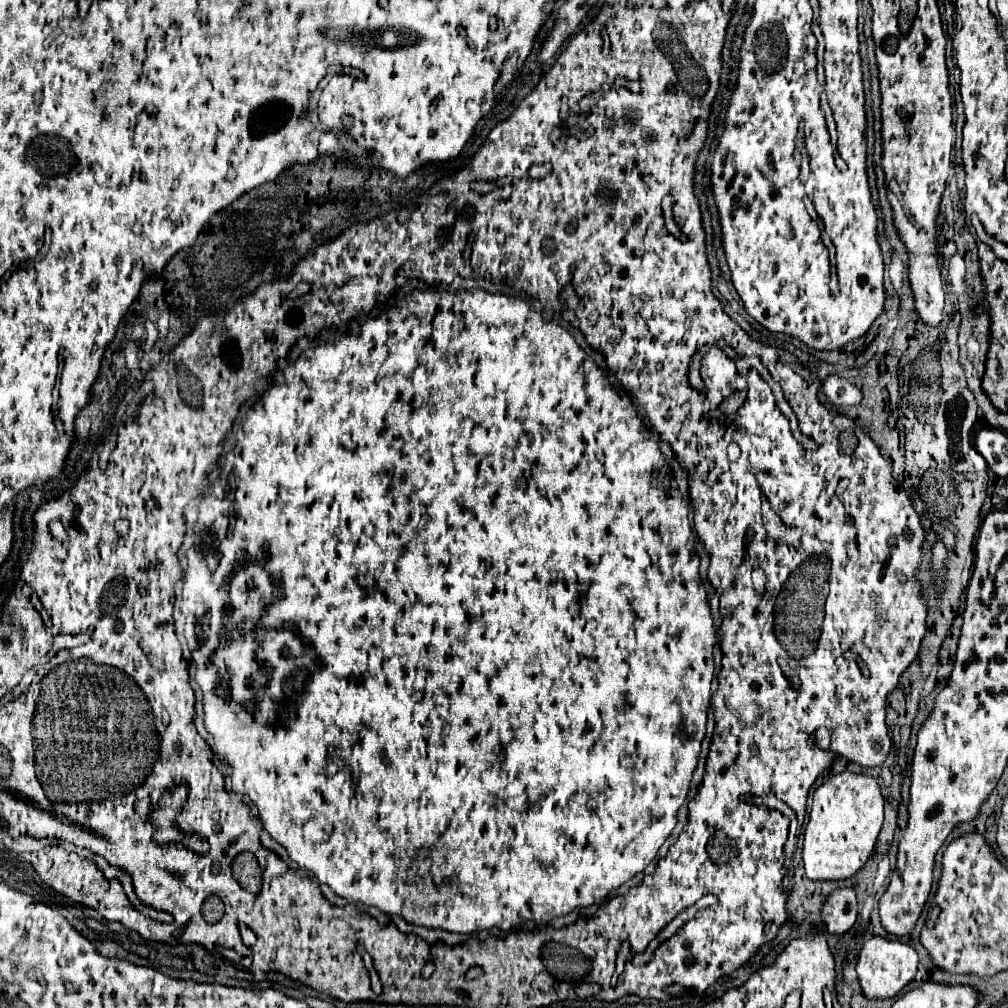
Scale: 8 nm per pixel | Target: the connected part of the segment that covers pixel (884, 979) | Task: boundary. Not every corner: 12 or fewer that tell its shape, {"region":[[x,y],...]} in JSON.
{"region":[[869,938],[857,980],[869,1000],[897,996],[917,972],[903,942]]}

